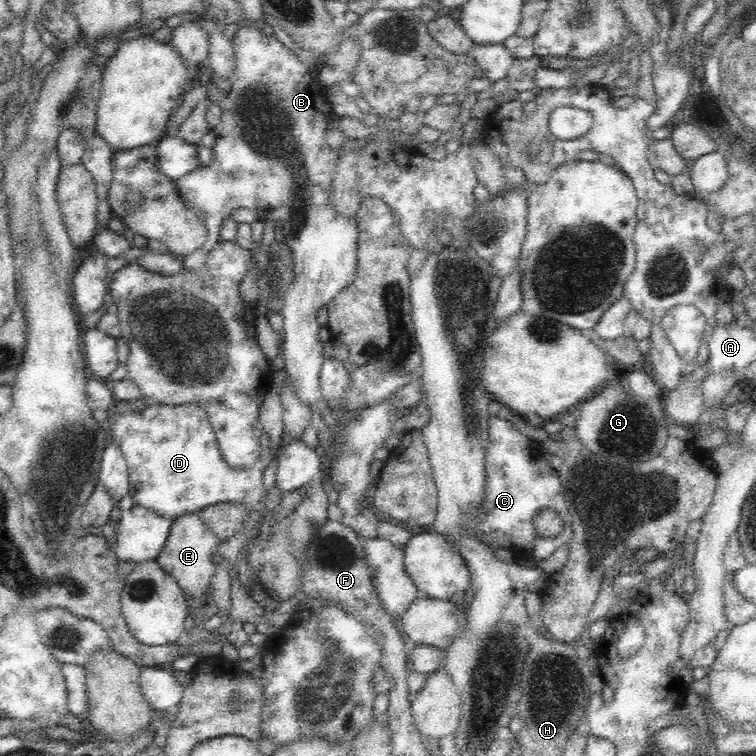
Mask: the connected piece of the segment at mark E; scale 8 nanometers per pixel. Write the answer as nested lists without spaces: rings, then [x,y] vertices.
[[[190,512],[173,520],[166,546],[156,561],[160,568],[178,583],[193,605],[204,601],[204,597],[210,593],[211,580],[218,564],[216,554],[222,542],[209,528],[206,528],[197,512]]]

